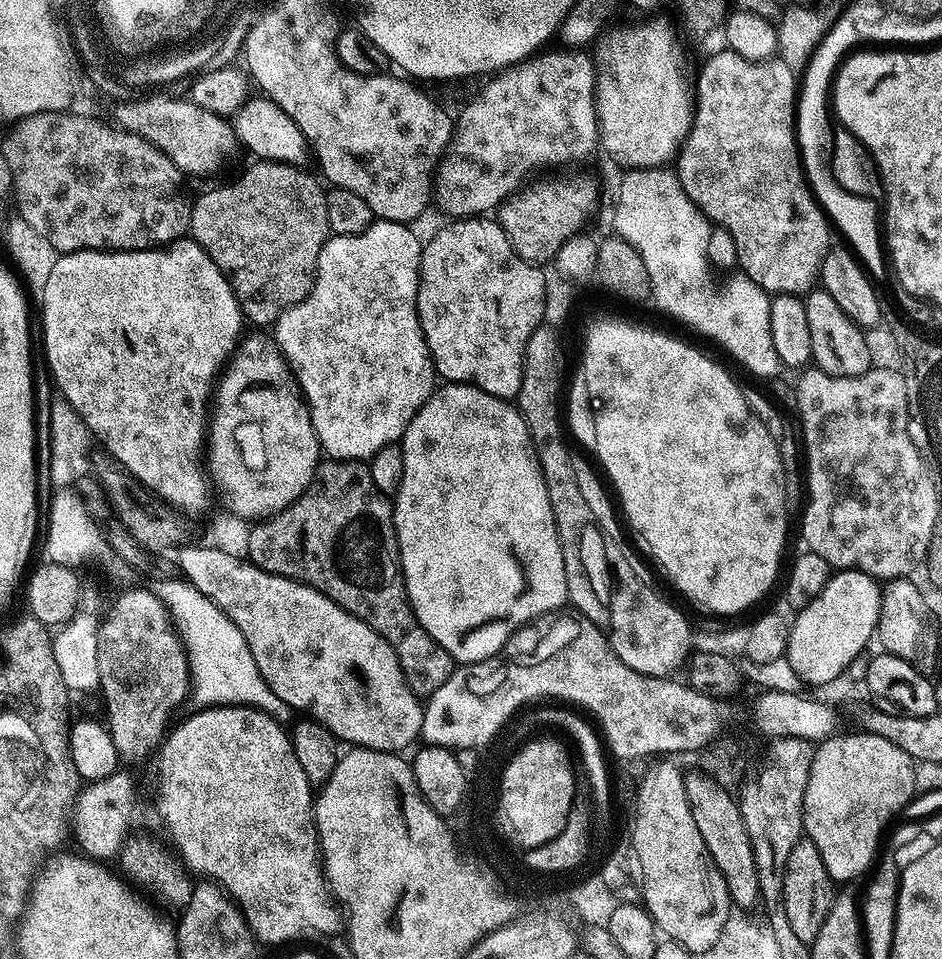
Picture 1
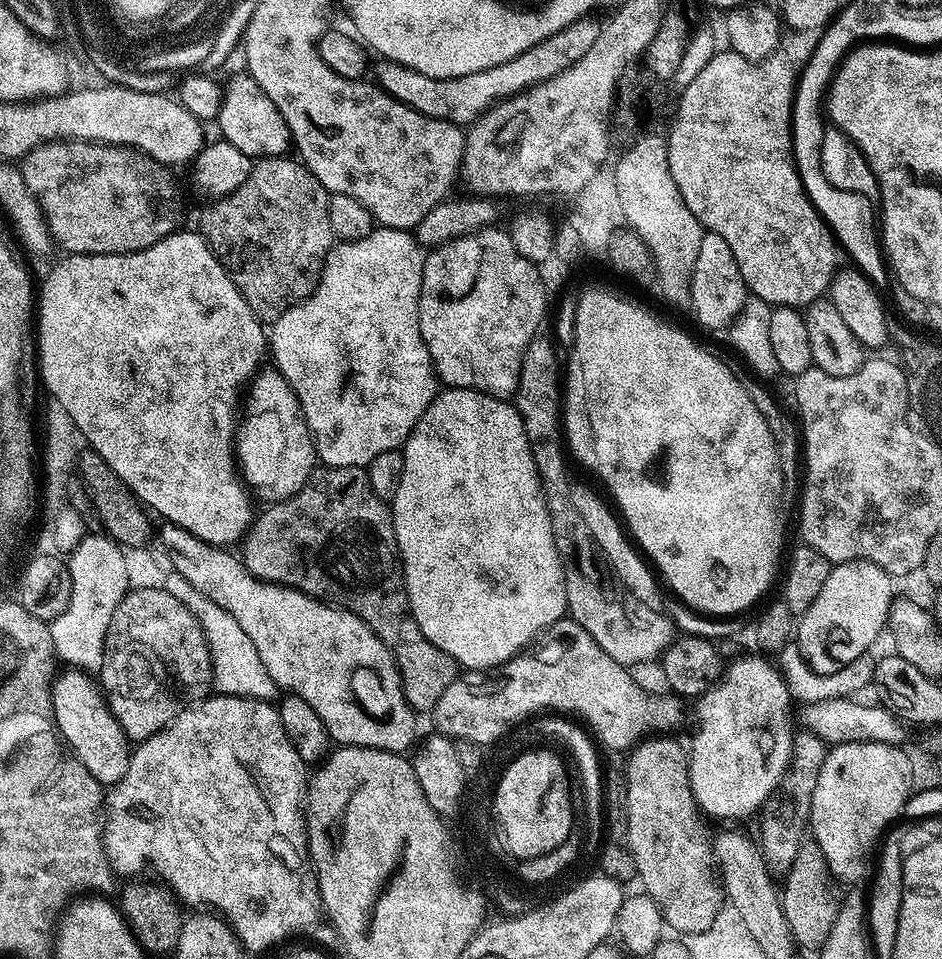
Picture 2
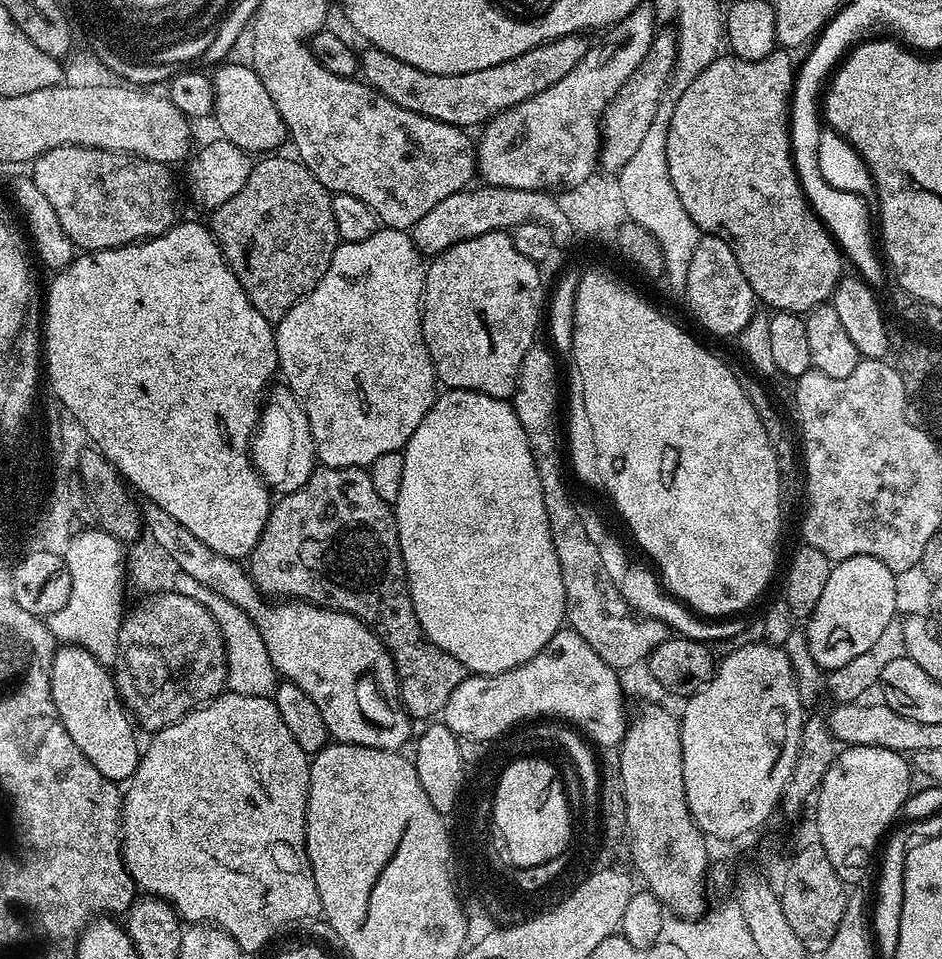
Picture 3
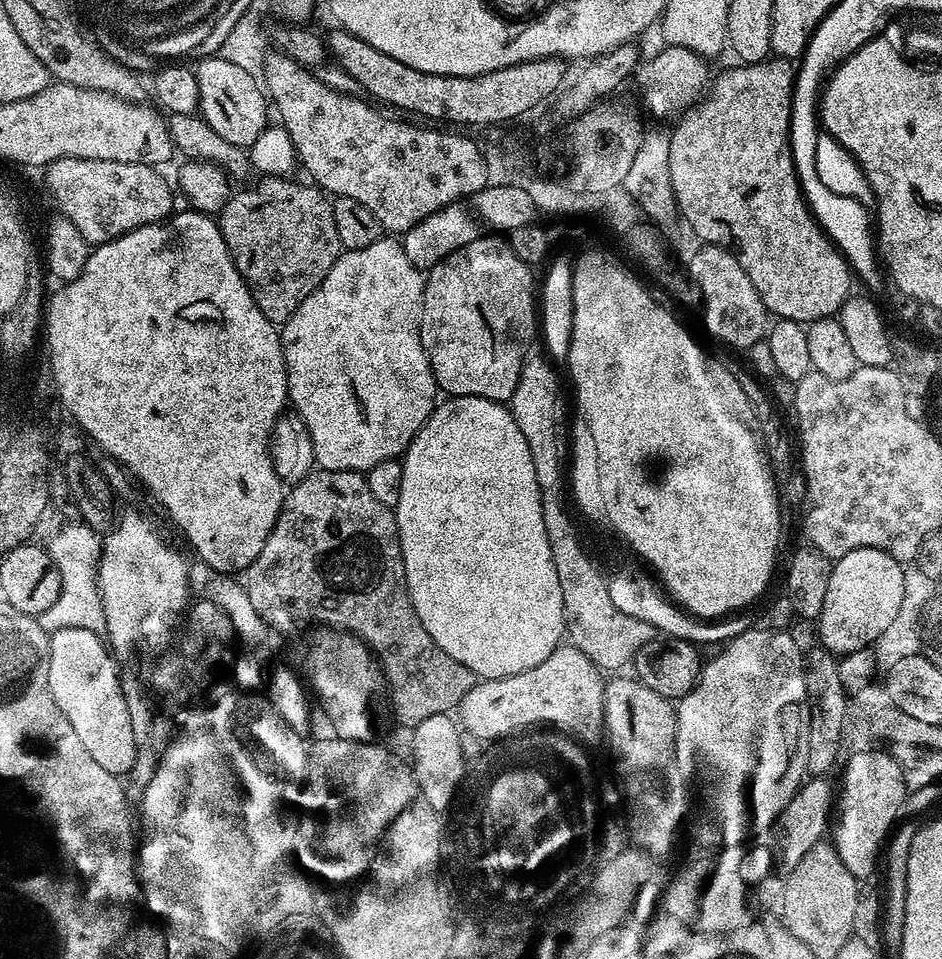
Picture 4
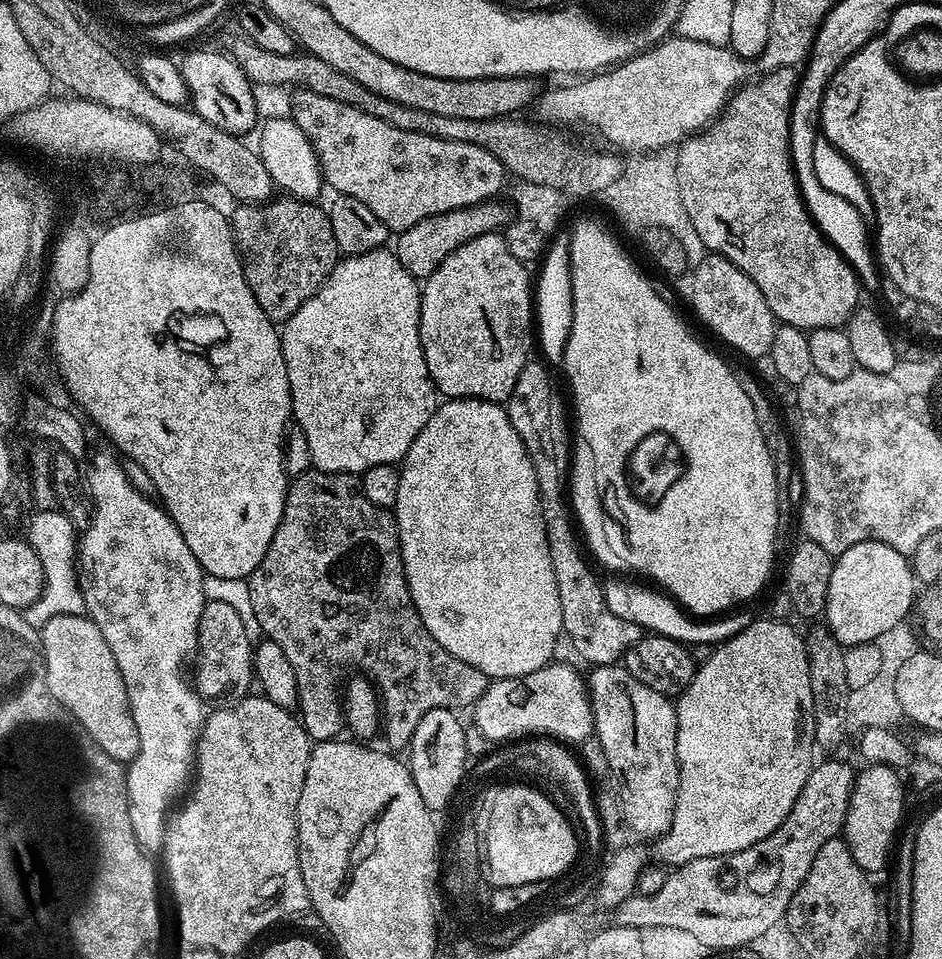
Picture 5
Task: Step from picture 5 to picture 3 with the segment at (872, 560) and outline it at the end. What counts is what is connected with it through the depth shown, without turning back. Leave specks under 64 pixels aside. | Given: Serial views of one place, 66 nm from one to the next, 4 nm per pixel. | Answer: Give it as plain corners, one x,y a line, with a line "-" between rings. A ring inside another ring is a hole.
855,556
833,563
832,573
822,590
822,598
818,598
818,606
814,606
811,616
806,621
808,627
808,641
806,647
813,661
820,670
833,670
846,666
858,655
872,652
880,643
883,632
893,627
898,613
896,604
898,601
897,573
892,572
878,558
869,556

